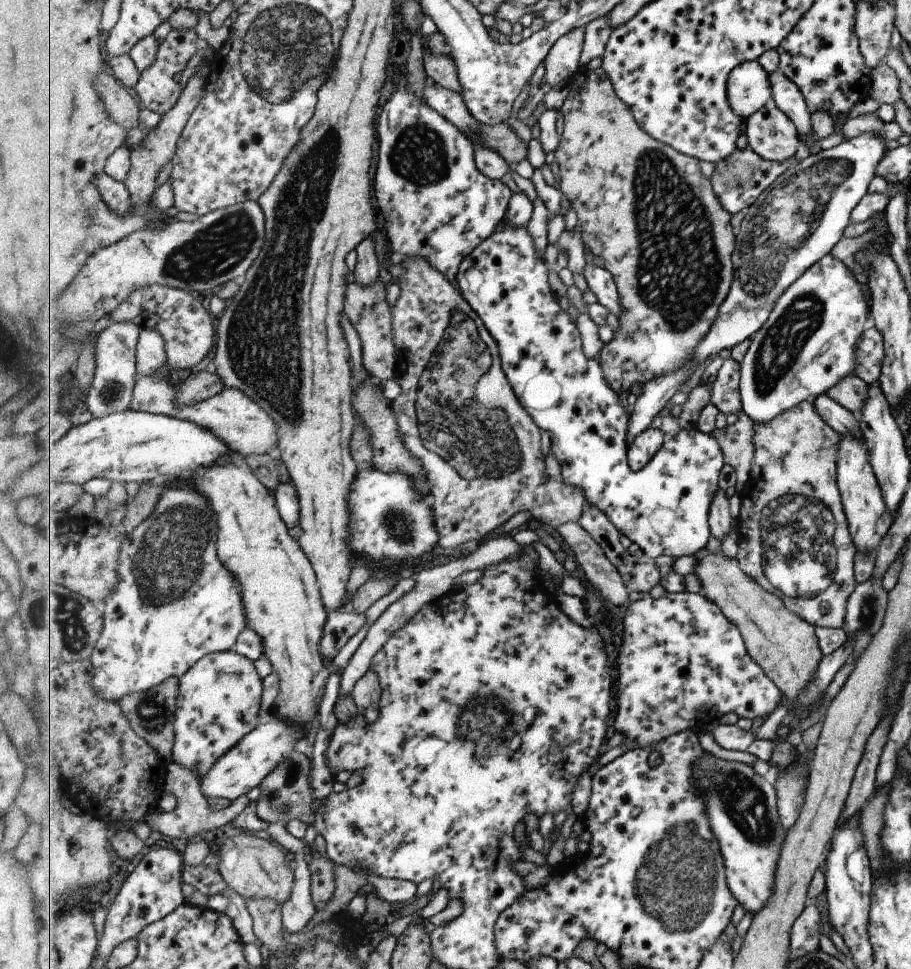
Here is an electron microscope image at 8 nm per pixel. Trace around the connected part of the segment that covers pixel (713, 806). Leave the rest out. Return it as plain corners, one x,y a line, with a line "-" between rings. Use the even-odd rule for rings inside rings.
708,752
697,763
696,776
699,792
702,791
709,800
709,815
715,833
719,836
719,844
723,846
731,889
739,898
740,904
755,918
767,908
771,898
777,893
779,860
783,856
783,848
789,836
787,830
782,827
777,786
774,786
770,780
766,780
764,775
760,776
752,765
727,762

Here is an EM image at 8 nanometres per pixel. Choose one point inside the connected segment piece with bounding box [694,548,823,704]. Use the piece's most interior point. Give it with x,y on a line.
784,643

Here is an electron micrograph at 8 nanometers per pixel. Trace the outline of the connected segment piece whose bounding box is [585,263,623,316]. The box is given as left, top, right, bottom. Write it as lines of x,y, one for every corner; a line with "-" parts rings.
587,264
585,275
591,290
598,296
598,301
609,308
610,312
620,316
623,311
622,298
615,274
608,267

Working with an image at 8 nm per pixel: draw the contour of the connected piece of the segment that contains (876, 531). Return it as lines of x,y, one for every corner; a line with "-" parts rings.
842,437
840,442
840,490
844,490
844,510
848,510
847,522
850,524
851,537
856,543
856,550
868,554
878,548
884,535
893,523
879,482
876,480
870,455
862,439

